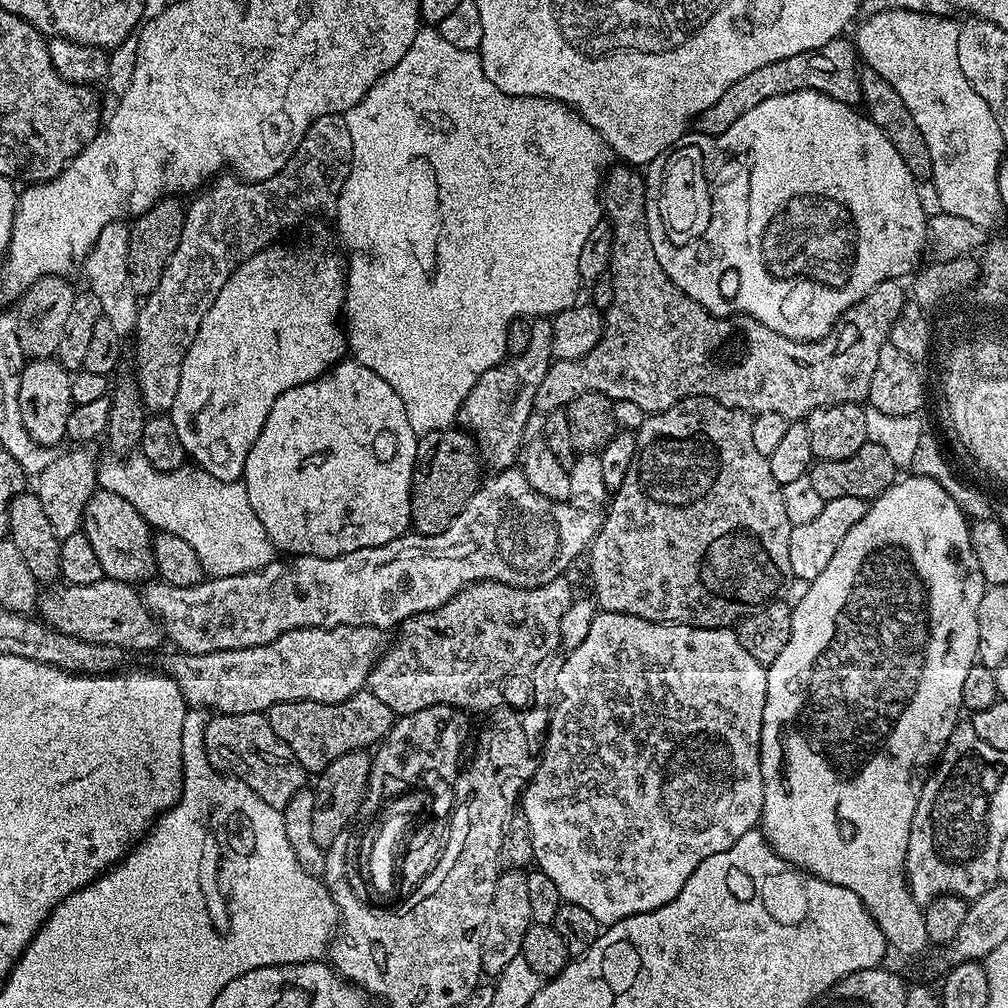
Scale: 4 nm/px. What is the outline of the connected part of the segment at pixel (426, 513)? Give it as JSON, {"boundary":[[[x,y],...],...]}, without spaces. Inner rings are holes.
{"boundary":[[[453,426],[423,433],[416,442],[416,465],[412,467],[411,527],[421,536],[442,534],[480,487],[480,468],[476,442],[463,428]]]}

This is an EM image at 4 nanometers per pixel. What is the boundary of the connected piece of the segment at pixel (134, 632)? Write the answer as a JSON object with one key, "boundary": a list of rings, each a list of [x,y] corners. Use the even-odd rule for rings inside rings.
{"boundary":[[[105,578],[90,582],[90,586],[69,584],[49,587],[39,597],[38,616],[62,634],[82,638],[86,642],[118,646],[128,654],[152,652],[162,641],[160,621],[144,605],[141,593],[121,580]]]}

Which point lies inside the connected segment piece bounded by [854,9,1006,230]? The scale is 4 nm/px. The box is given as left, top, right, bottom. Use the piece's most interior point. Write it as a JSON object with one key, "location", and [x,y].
{"location":[917,53]}

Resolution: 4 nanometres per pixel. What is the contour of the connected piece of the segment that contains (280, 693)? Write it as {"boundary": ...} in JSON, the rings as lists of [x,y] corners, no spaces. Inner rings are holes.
{"boundary":[[[370,626],[299,628],[274,638],[274,642],[242,650],[224,650],[210,654],[190,654],[172,650],[169,656],[161,658],[158,668],[171,680],[178,682],[178,690],[182,690],[182,698],[189,708],[207,710],[221,716],[267,713],[268,709],[282,702],[309,700],[337,704],[349,700],[355,692],[361,691],[367,685],[368,675],[386,647],[384,636],[385,633],[381,629]]]}

